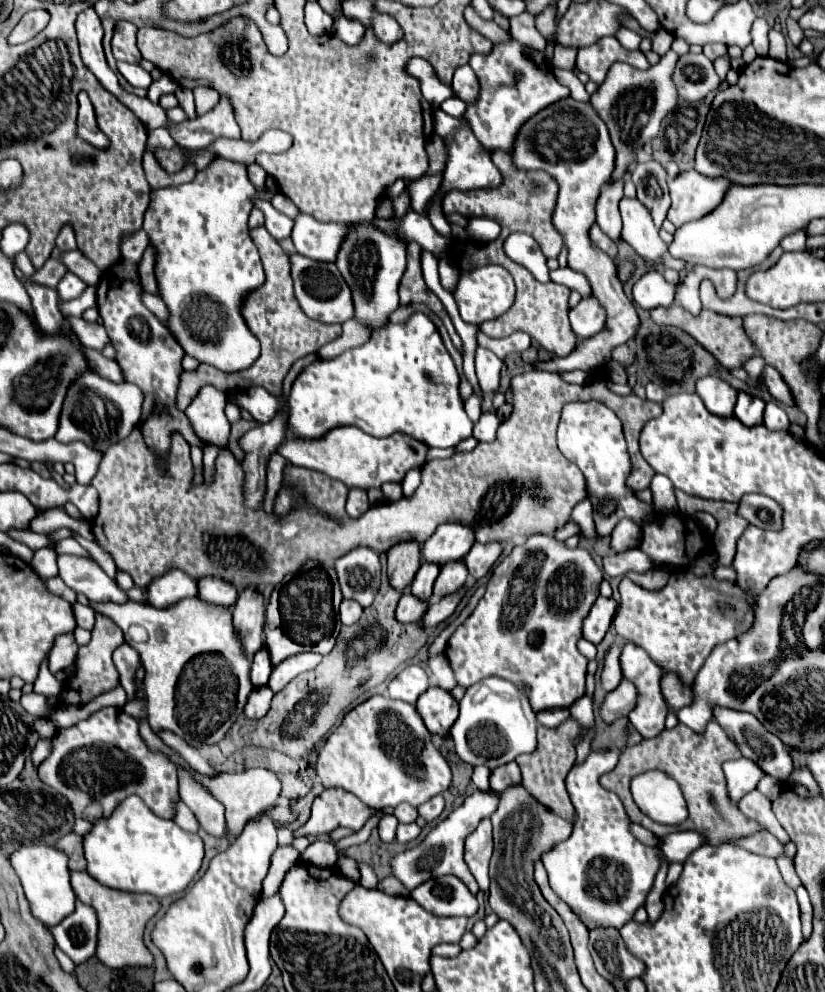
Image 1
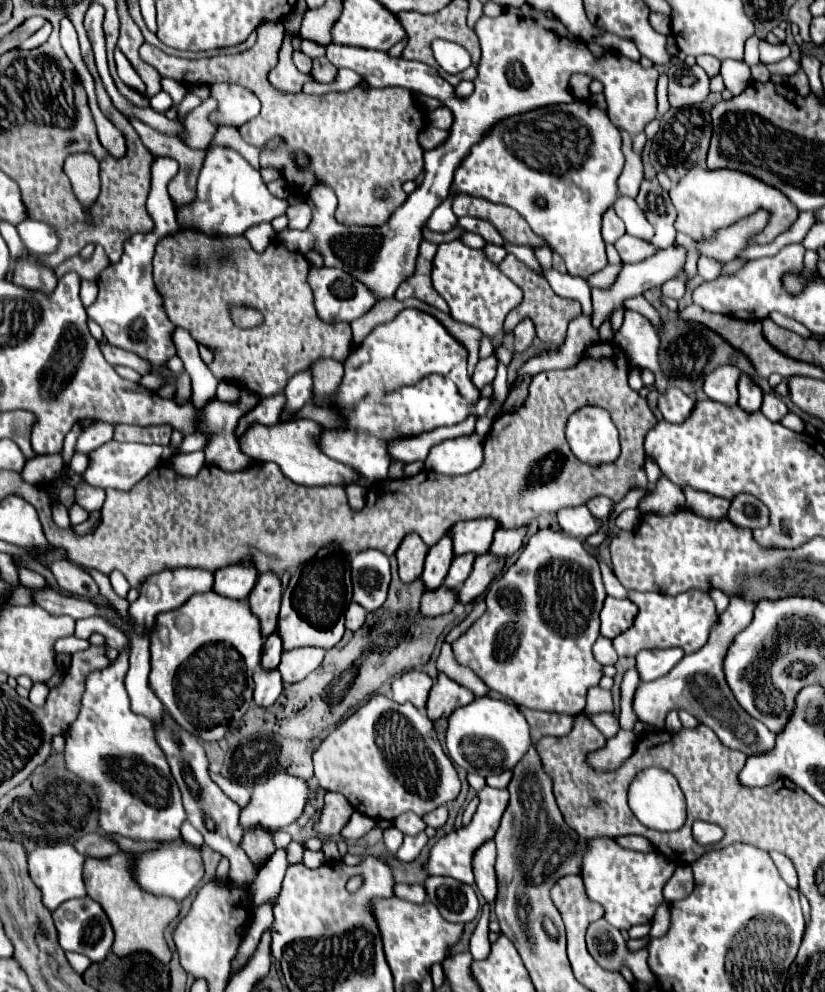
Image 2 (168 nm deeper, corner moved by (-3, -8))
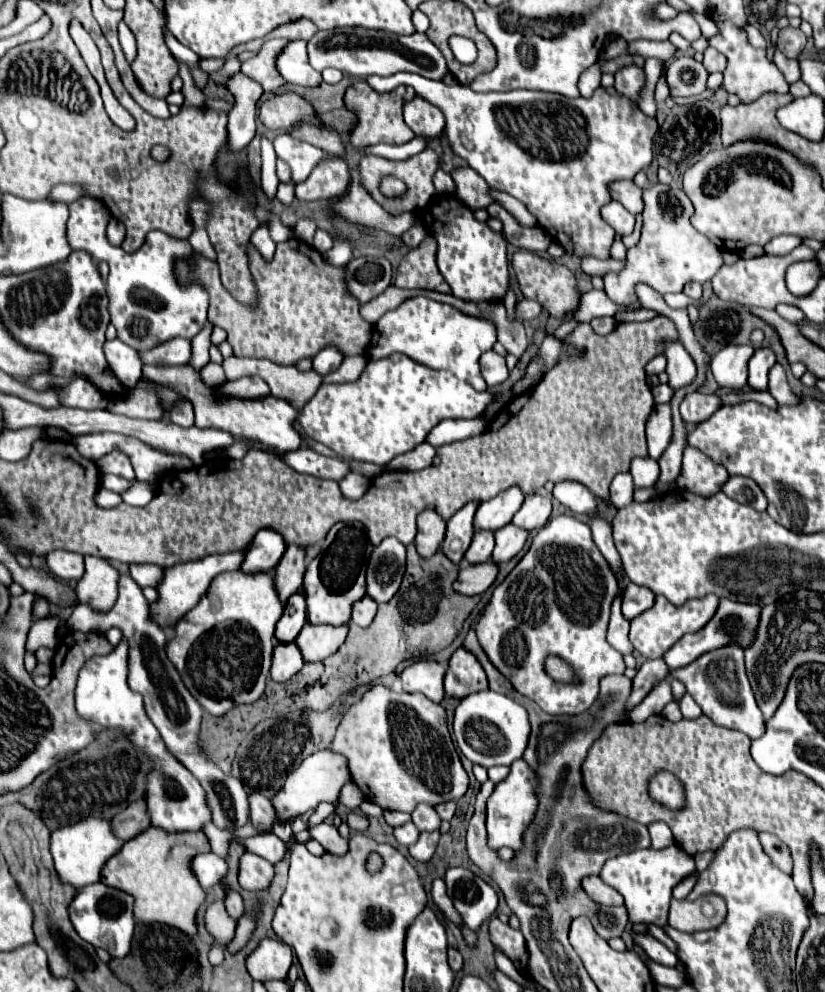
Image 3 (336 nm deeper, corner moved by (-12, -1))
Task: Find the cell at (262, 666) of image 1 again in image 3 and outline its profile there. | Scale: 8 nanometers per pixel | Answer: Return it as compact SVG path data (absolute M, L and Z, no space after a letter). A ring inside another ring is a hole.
M294 593L282 613L282 619L276 625L276 639L280 643L292 643L294 637L298 637L300 629L306 623L306 603L304 597Z

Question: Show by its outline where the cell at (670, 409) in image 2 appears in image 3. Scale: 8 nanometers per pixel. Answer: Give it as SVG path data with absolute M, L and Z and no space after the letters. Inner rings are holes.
M692 391L682 399L680 415L684 423L698 425L700 421L706 421L718 407L720 407L718 395L702 395L698 391Z

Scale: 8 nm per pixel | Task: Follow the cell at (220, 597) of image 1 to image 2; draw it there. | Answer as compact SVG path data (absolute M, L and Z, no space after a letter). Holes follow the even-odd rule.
M233 564L233 568L221 568L215 572L213 590L221 596L245 600L257 582L257 572L249 564Z

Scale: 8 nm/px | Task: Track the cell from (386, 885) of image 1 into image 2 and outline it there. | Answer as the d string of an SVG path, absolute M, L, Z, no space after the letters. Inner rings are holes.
M397 884L395 886L395 896L403 898L403 900L409 900L413 904L421 904L421 902L427 900L427 892L425 892L425 888L421 884L411 884L411 886Z

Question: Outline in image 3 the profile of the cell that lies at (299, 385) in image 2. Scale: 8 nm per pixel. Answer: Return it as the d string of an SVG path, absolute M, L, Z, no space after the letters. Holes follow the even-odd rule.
M322 349L322 353L318 353L318 357L312 359L312 369L320 377L326 377L334 369L338 369L340 363L342 363L342 353L338 353L338 349Z

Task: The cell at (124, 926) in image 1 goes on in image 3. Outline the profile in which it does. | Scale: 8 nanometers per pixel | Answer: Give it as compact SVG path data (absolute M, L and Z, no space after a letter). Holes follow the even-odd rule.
M148 827L138 837L126 841L122 849L106 861L102 869L102 883L134 897L136 921L158 921L162 925L176 927L192 939L196 935L194 915L204 901L204 891L198 885L196 877L192 877L188 865L190 857L206 851L210 851L210 845L206 841L206 835L200 831L166 833L162 829Z

